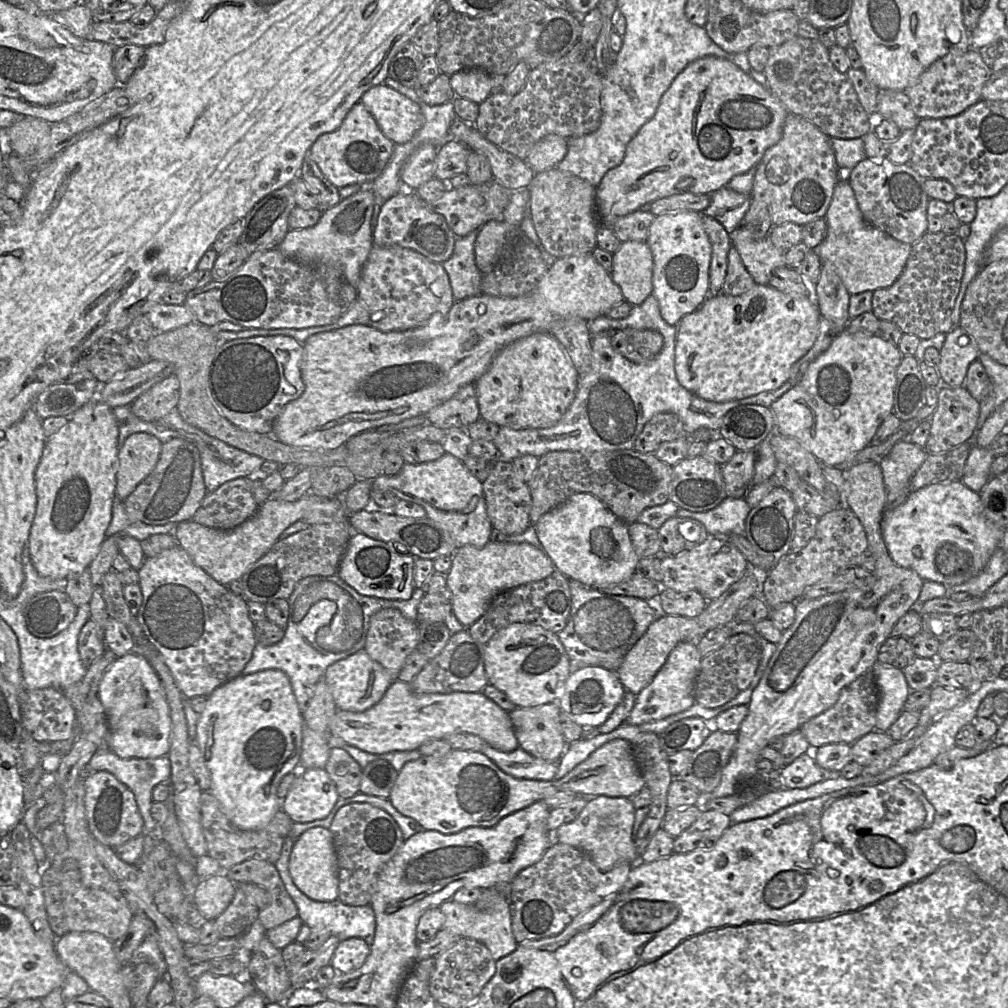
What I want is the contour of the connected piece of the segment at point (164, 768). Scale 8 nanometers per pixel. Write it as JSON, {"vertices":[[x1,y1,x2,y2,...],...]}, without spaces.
{"vertices":[[98,748,90,759,87,769,91,772,108,771,126,785,134,793,139,813,144,820,145,832,156,831,158,823,153,819,150,813,150,808,153,803,152,791,156,785,162,782,169,782,171,779,171,765,168,756,122,759,109,748]]}

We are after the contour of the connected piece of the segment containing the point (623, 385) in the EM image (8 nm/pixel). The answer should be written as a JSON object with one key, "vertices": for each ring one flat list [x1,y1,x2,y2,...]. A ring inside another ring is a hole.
{"vertices":[[651,294,641,304,634,305,630,314,622,319,614,319,605,315,587,321,589,332,592,335,592,360,587,372,578,375,578,386,575,398,562,418,548,428,511,429,500,426,499,432,494,438,494,444,499,450,502,460,512,461,522,455,531,454,537,457,551,451,579,451,579,452,602,452,621,449,634,449,634,443,641,433,644,425,655,415,662,412,676,414,683,422,684,429,692,434,700,428,707,428,718,433,725,415,740,405,760,405,770,407,785,392,791,389,795,383,786,381,774,391,763,392,748,398,717,403,704,400,684,388,678,381,675,372,675,344,677,327,668,324,661,316,657,298],[625,328,657,330,663,336,663,348,652,360,636,364,631,362,612,348,611,337,616,330]]}

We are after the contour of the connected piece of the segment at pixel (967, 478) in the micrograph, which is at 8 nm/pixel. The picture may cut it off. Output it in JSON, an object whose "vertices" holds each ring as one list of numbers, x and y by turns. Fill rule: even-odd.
{"vertices":[[973,445,965,464,961,482,970,490,979,493,990,480,994,456,987,447]]}

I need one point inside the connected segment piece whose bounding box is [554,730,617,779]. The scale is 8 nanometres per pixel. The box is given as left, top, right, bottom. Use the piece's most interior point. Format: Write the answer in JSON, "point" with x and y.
{"point":[576,752]}

